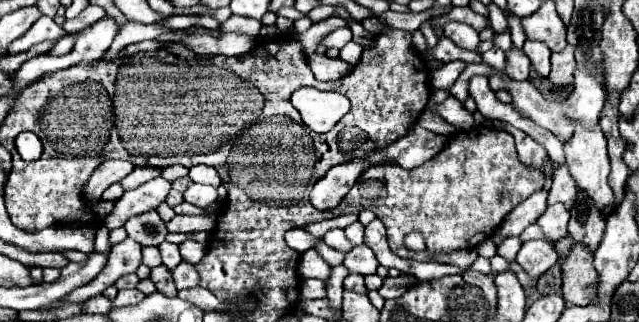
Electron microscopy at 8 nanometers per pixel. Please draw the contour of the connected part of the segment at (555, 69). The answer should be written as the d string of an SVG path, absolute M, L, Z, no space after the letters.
M566 45L564 51L552 53L552 71L548 75L548 79L562 87L562 85L570 85L572 83L572 73L576 69L576 61L574 61L574 49L572 45Z

